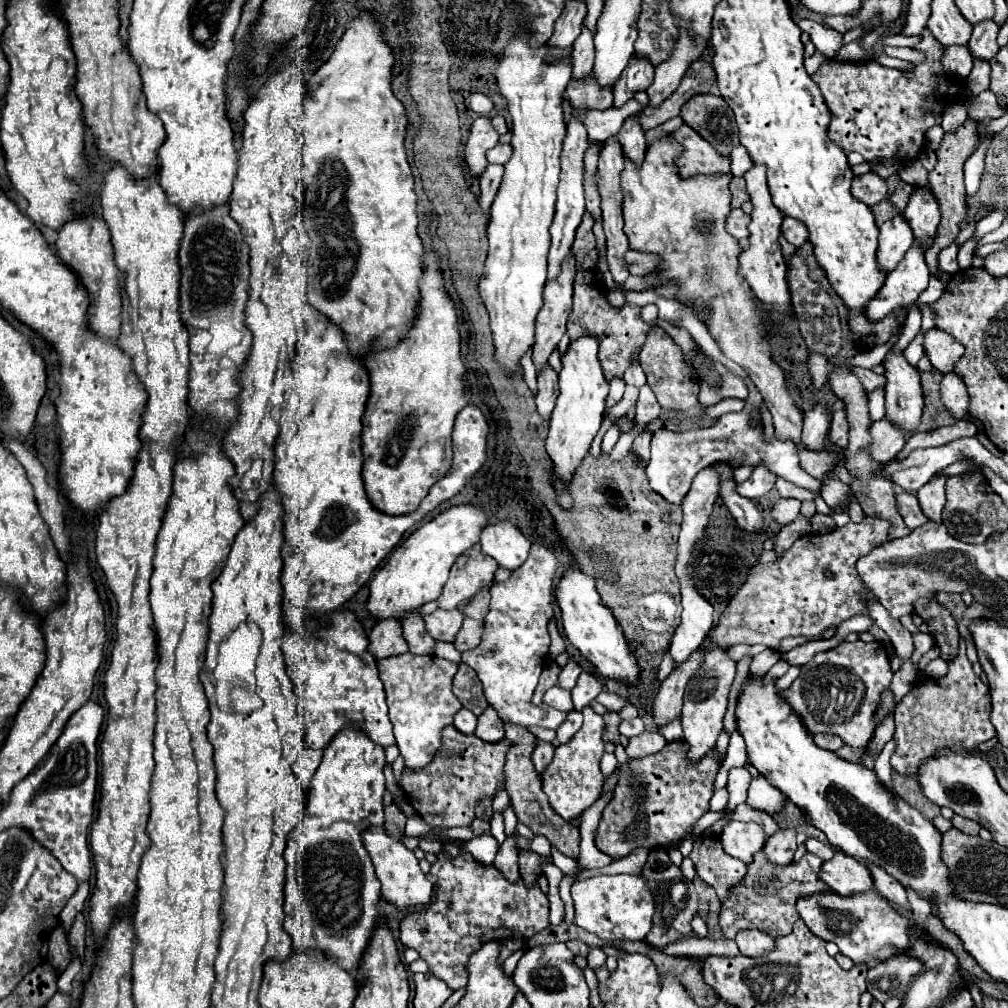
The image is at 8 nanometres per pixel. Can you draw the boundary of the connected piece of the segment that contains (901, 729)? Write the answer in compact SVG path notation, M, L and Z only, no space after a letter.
M960 640L960 654L948 666L948 676L940 680L922 680L898 702L896 706L896 752L890 758L892 768L898 774L912 776L918 772L918 766L932 756L938 748L952 750L976 750L978 744L996 736L996 730L990 722L990 690L974 674L972 664L966 658L966 642Z

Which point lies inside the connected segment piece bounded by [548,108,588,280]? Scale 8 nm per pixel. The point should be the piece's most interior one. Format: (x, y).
(570, 205)

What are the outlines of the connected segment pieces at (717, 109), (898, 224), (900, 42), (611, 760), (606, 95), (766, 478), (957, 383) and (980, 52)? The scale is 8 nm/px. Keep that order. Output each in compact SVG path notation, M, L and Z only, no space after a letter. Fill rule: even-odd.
M692 96L684 104L680 118L706 142L710 142L716 152L720 152L720 156L730 156L732 148L738 146L738 126L734 122L734 112L720 96Z
M894 216L892 220L884 222L880 226L880 238L878 238L878 266L890 274L892 268L904 258L908 248L914 244L914 234L910 224L904 220L904 216Z
M894 34L894 36L884 36L882 44L884 46L914 46L916 40L920 40L920 38L918 36L900 36L900 34Z
M604 754L602 756L602 762L600 762L600 768L602 768L602 774L608 778L614 770L616 770L616 766L618 766L618 762L616 762L616 756L614 754Z
M592 74L582 82L572 80L566 88L566 96L576 108L582 108L582 104L588 104L588 110L612 108L612 88L600 88Z
M756 466L748 480L744 480L742 484L736 484L736 492L744 498L758 500L772 490L774 482L776 482L776 476L772 476L772 472L768 472L768 468Z
M954 372L942 376L940 398L942 398L944 408L956 420L966 420L968 418L968 394L966 394L966 386L960 380L960 376L956 376Z
M992 20L988 22L982 22L982 24L976 24L974 26L974 32L972 32L972 38L968 42L968 50L974 58L980 58L980 60L992 60L992 56L996 56L998 52L998 44L996 44L996 34L998 34L998 24L994 24Z

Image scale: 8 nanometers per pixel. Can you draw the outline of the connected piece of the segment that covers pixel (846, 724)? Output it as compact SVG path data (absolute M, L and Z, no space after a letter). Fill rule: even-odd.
M842 642L840 646L816 654L800 668L800 676L784 690L784 702L798 712L810 734L836 734L844 744L866 750L876 728L876 710L880 696L892 682L890 658L880 642ZM804 668L804 674L802 674Z

